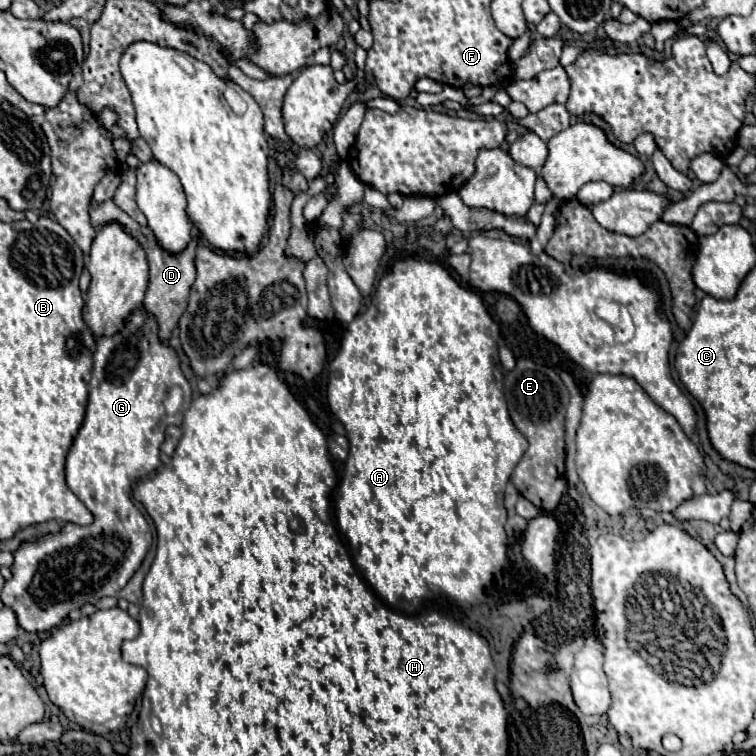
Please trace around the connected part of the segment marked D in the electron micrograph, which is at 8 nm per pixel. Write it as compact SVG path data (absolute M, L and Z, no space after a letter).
M106 201L102 203L100 207L90 207L90 219L92 219L92 225L96 229L100 229L106 221L118 221L120 225L124 225L124 229L136 237L140 241L140 245L144 247L146 251L146 257L148 257L148 265L150 265L150 285L148 285L148 291L146 291L146 299L144 299L144 307L148 313L152 313L158 323L160 323L160 337L166 341L172 333L172 329L176 327L180 315L186 311L186 303L188 303L188 293L190 293L190 287L196 279L196 267L194 267L194 253L196 253L196 247L198 243L204 239L202 233L196 229L196 235L194 239L188 243L188 247L180 253L168 253L164 251L160 245L158 245L158 239L154 237L154 233L148 229L148 227L142 227L138 225L134 219L130 219L124 211L120 211L114 201Z

